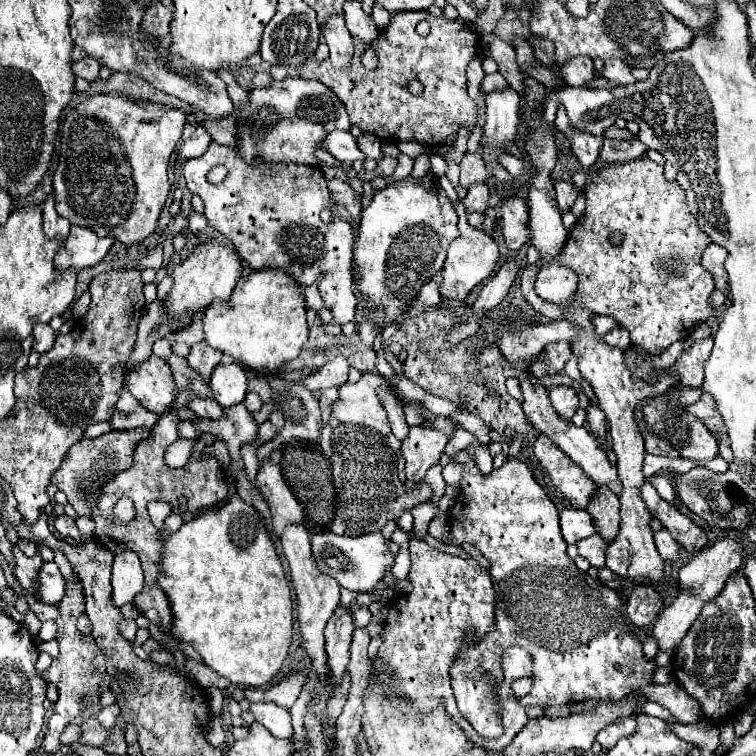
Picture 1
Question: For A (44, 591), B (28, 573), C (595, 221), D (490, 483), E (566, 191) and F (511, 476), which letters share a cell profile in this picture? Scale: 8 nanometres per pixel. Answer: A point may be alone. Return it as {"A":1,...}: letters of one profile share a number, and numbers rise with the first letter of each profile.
{"A":1,"B":2,"C":3,"D":4,"E":5,"F":4}

